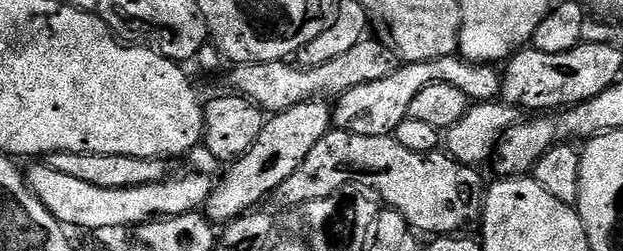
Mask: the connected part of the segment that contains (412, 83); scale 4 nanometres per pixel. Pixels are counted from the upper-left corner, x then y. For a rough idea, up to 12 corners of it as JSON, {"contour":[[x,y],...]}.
{"contour":[[460,55],[402,64],[387,79],[340,94],[333,125],[396,134],[411,99],[431,83],[473,103],[500,94],[492,64]]}

